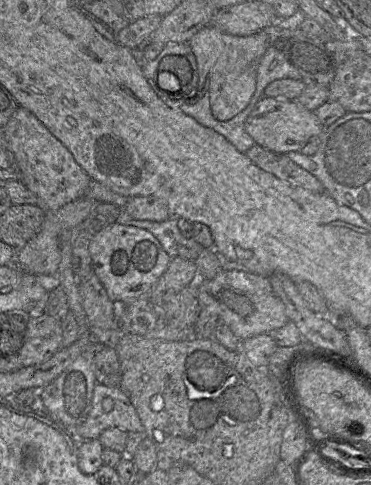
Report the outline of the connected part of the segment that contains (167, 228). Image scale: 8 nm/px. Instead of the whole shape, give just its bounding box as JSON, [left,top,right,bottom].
[116,214,186,258]

